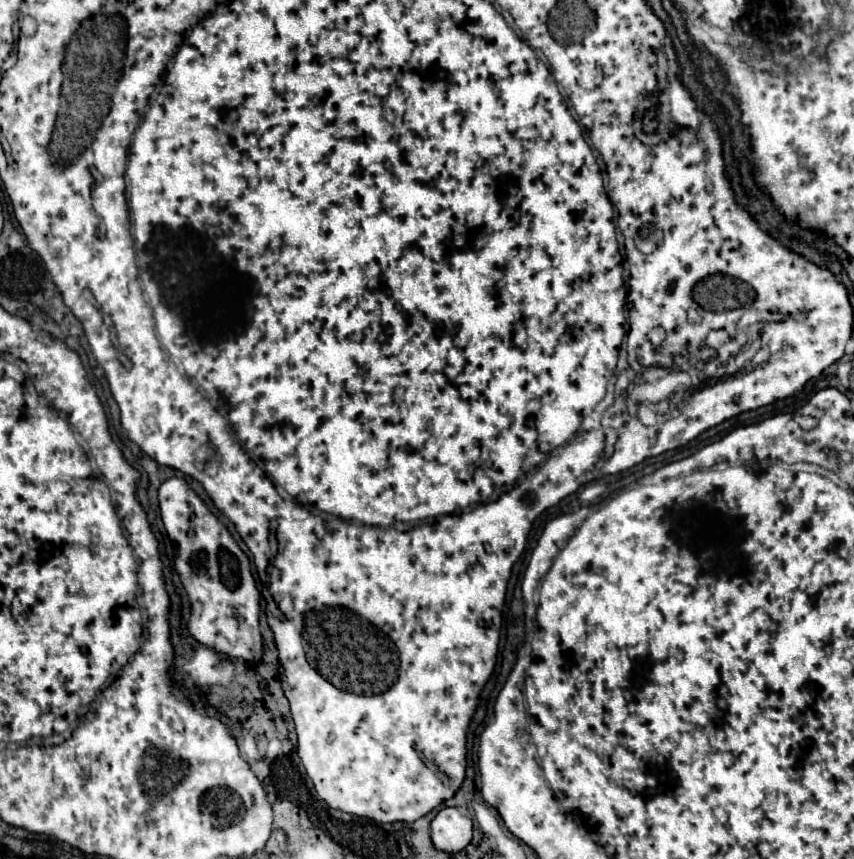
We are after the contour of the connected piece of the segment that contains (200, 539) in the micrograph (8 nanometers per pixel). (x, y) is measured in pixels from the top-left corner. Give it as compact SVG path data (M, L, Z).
M182 478L166 480L158 490L160 514L168 536L178 546L178 560L174 562L176 572L188 592L192 614L190 614L190 634L218 650L238 660L254 660L262 656L262 634L258 626L260 616L260 592L256 588L254 576L250 572L248 556L234 542L226 526L208 510L204 500L190 488Z

